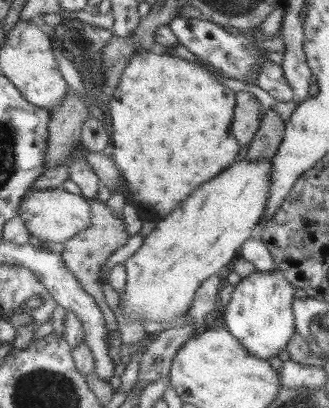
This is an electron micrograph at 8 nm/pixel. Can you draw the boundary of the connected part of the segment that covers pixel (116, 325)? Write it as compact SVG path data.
M93 200L93 223L90 229L82 231L76 237L68 240L65 243L65 250L63 251L63 258L66 261L70 271L77 275L80 283L84 285L84 289L96 297L96 301L100 304L100 309L104 313L106 319L106 328L110 331L121 331L120 322L116 312L112 310L107 295L105 293L105 286L102 285L104 279L102 278L102 267L108 263L108 259L118 251L121 246L128 243L128 231L126 231L126 223L124 219L120 219L116 215L116 211L110 207L106 201Z

